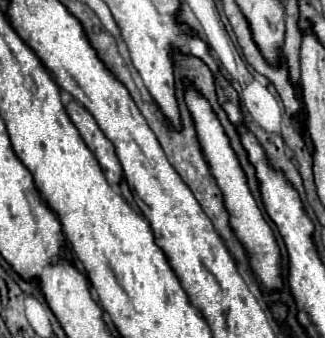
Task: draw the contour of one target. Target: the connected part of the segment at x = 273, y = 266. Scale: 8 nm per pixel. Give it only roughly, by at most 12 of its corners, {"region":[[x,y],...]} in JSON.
{"region":[[187,90],[231,228],[263,290],[283,286],[273,230],[209,102]]}

